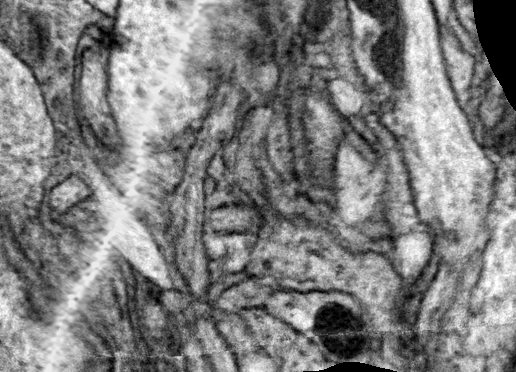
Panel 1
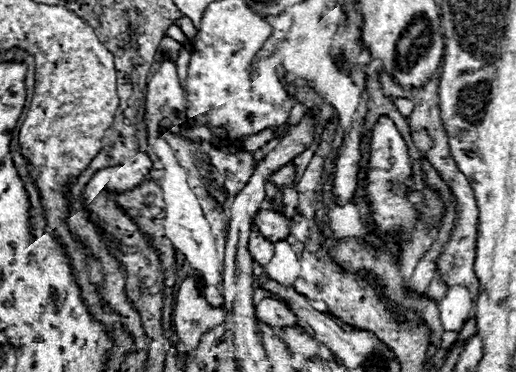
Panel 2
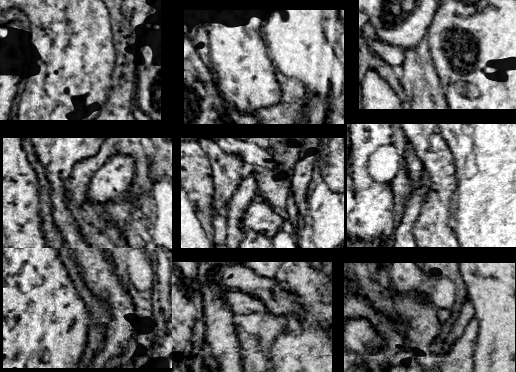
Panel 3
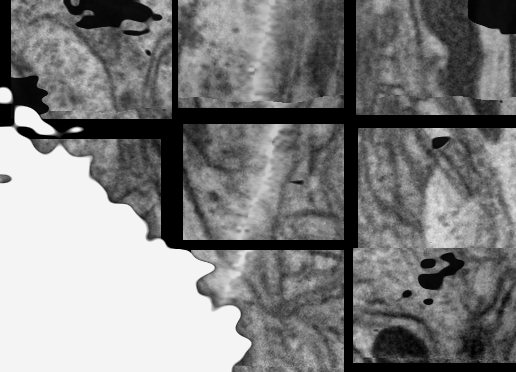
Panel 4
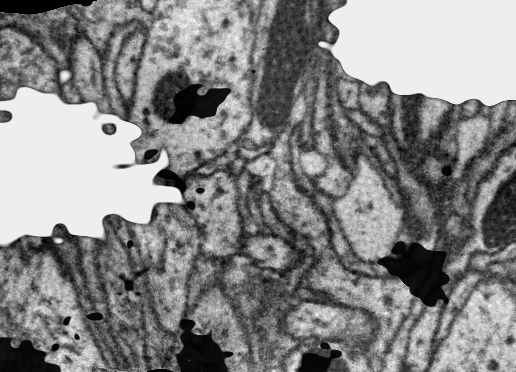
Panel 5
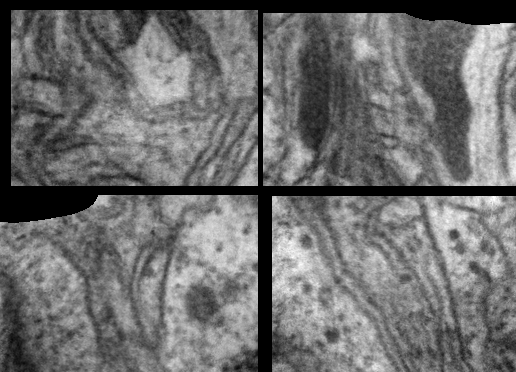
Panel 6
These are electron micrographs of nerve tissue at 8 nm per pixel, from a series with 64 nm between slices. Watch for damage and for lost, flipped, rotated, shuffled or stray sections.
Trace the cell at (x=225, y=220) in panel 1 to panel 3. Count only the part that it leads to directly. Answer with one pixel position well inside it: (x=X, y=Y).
(x=259, y=217)

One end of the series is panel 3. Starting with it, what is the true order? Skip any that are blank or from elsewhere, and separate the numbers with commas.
3, 2, 1, 4, 6, 5

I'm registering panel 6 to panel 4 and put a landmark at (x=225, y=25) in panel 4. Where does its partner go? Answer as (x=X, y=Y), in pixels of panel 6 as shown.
(x=210, y=245)

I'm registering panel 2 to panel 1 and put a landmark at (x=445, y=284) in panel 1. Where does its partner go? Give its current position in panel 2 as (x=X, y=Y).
(x=484, y=343)

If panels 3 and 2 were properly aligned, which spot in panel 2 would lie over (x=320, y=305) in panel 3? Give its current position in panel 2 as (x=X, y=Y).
(x=341, y=324)

